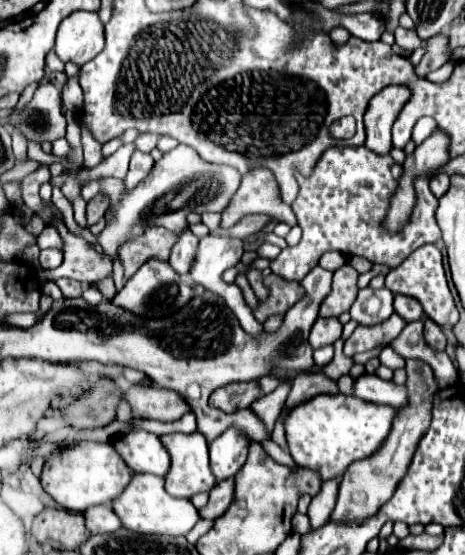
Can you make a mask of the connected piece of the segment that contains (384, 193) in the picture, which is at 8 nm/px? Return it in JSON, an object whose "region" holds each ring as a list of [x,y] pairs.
{"region":[[[334,146],[322,154],[310,178],[300,178],[300,194],[292,204],[298,226],[302,228],[302,240],[298,246],[284,248],[278,258],[270,262],[270,270],[286,280],[302,280],[328,250],[338,250],[344,256],[364,256],[374,264],[396,268],[416,248],[438,242],[440,228],[434,212],[438,200],[430,194],[430,176],[414,178],[416,204],[410,220],[400,232],[386,232],[384,220],[390,210],[390,198],[394,196],[400,178],[404,174],[402,164],[396,164],[390,154],[380,158],[366,146]]]}

